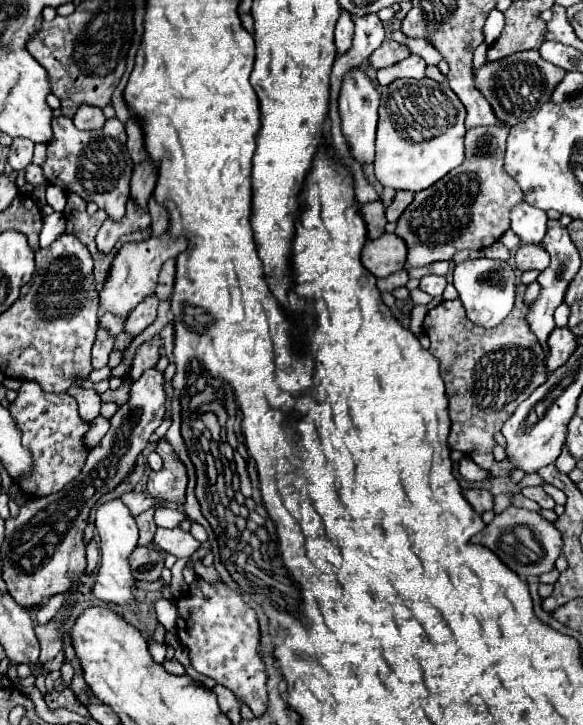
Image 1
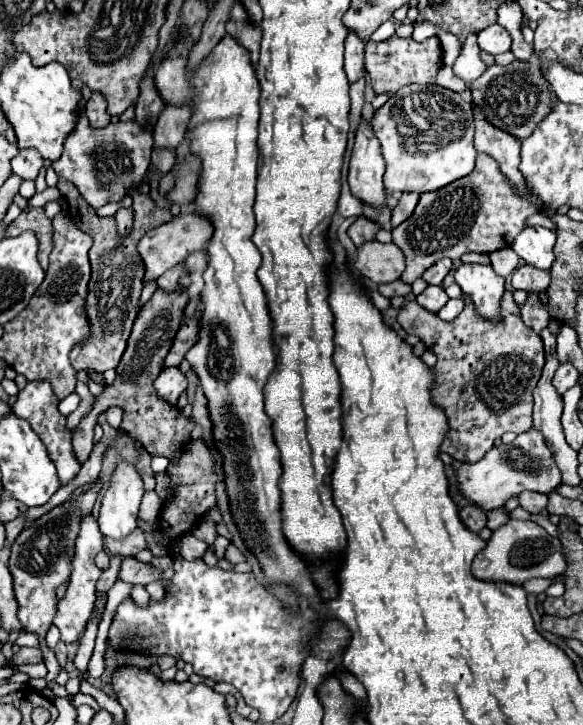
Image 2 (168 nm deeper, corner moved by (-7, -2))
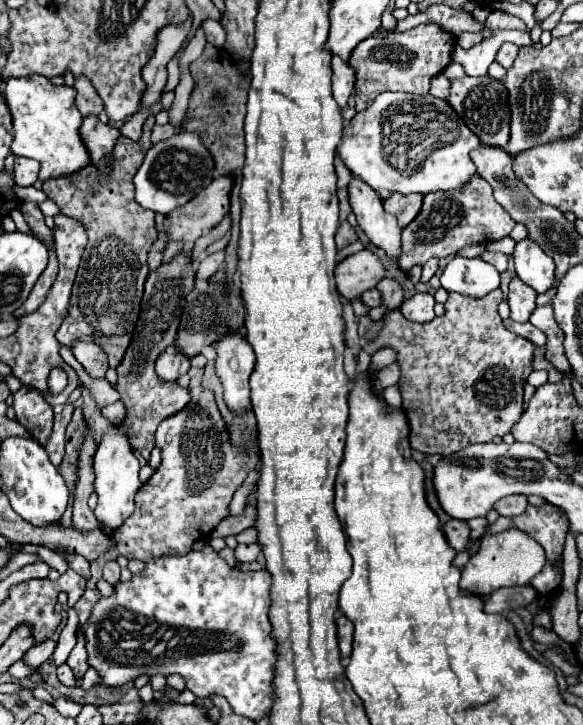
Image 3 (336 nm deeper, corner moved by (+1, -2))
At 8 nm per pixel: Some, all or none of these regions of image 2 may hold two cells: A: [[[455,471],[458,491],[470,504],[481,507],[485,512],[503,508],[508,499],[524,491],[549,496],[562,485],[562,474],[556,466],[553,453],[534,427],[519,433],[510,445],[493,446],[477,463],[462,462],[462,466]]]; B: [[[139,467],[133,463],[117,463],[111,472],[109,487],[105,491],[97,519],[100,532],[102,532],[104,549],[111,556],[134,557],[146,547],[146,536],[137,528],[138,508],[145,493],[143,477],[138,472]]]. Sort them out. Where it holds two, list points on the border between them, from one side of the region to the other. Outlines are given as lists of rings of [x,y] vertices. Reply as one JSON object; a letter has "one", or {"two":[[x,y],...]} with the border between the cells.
{"A":"one","B":{"two":[[136,528],[121,539],[103,538]]}}

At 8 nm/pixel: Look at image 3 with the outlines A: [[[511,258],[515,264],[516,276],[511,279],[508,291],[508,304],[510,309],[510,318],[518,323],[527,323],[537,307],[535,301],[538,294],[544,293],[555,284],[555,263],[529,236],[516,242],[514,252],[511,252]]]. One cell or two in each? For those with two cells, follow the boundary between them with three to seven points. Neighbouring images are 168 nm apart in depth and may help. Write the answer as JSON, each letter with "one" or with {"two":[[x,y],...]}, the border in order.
{"A":{"two":[[516,276],[528,284],[539,293]]}}

